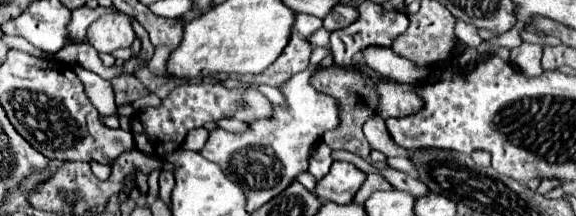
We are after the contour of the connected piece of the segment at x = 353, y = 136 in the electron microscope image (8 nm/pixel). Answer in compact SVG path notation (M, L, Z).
M333 64L329 68L317 68L315 70L315 74L311 78L313 88L319 90L319 92L335 96L343 104L343 124L341 124L341 128L335 130L335 132L325 132L325 144L331 150L347 150L347 152L353 152L353 154L357 154L365 160L369 158L371 146L367 144L367 138L363 134L363 124L367 122L367 118L377 114L379 94L377 94L375 84L379 84L379 82L389 82L389 80L387 78L377 80L377 78L371 78L371 76L365 76L363 72L353 72L353 68L337 68L337 64Z

